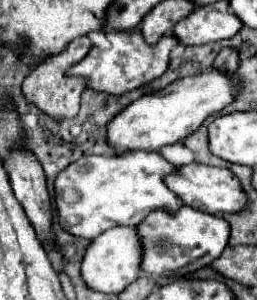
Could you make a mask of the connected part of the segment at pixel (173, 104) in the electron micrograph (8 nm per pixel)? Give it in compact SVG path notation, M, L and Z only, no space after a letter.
M215 68L181 78L159 92L141 96L117 114L117 118L109 122L107 140L115 154L123 154L125 150L159 150L161 146L175 144L191 136L211 114L217 114L229 106L237 94L241 94L241 88L241 78L237 78L235 72Z

